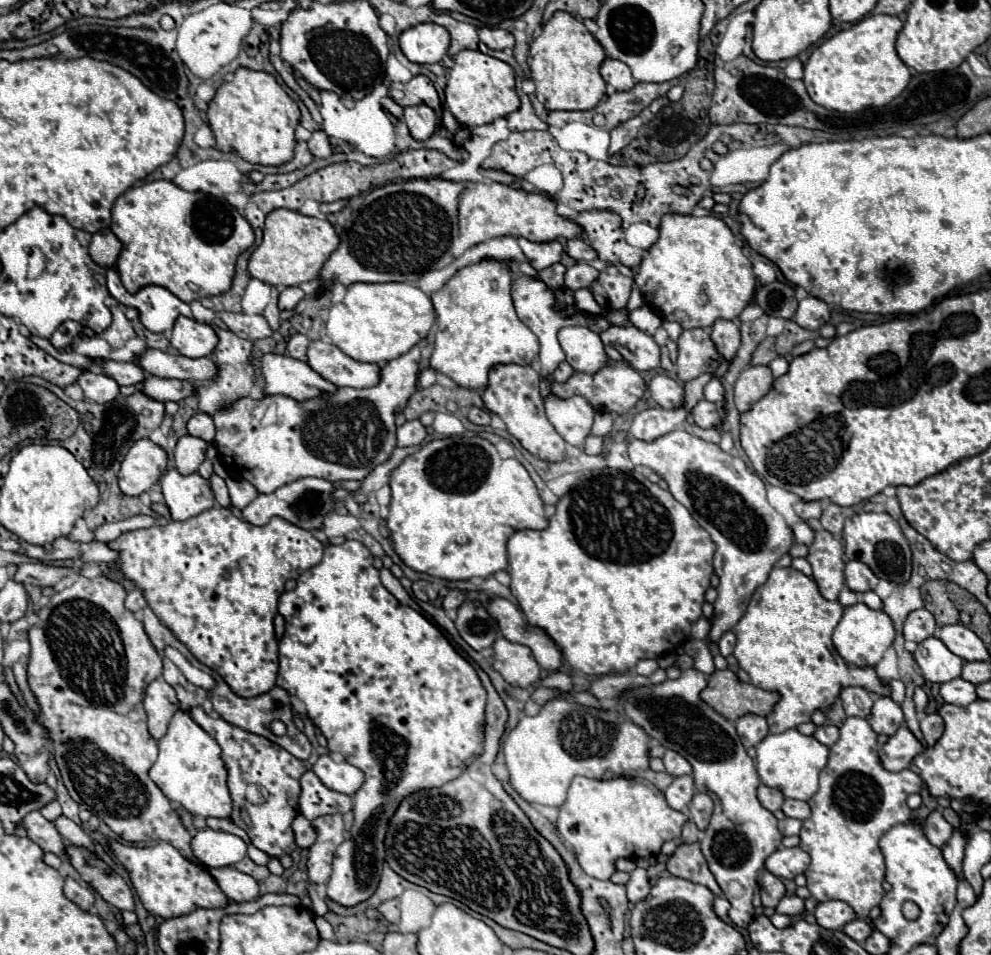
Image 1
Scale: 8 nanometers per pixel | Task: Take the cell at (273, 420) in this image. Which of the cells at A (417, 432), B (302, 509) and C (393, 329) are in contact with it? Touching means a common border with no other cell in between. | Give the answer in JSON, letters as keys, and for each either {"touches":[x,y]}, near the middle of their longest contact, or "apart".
{"A":{"touches":[395,435]},"B":{"touches":[297,480]},"C":{"touches":[403,352]}}

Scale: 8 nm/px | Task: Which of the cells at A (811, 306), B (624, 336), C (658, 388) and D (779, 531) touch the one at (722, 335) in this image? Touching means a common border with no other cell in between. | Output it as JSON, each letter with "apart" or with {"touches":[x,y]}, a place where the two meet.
{"A":"apart","B":"apart","C":"apart","D":"apart"}

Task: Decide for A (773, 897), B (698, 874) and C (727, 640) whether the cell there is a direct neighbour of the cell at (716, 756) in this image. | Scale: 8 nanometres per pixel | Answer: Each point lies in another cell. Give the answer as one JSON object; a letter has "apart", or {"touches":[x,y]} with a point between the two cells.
{"A":{"touches":[757,876]},"B":{"touches":[710,869]},"C":"apart"}

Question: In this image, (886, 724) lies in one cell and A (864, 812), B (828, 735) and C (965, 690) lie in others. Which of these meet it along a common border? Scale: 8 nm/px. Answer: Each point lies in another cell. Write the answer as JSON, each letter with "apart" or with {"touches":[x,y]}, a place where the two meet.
{"A":{"touches":[871,727]},"B":"apart","C":"apart"}

